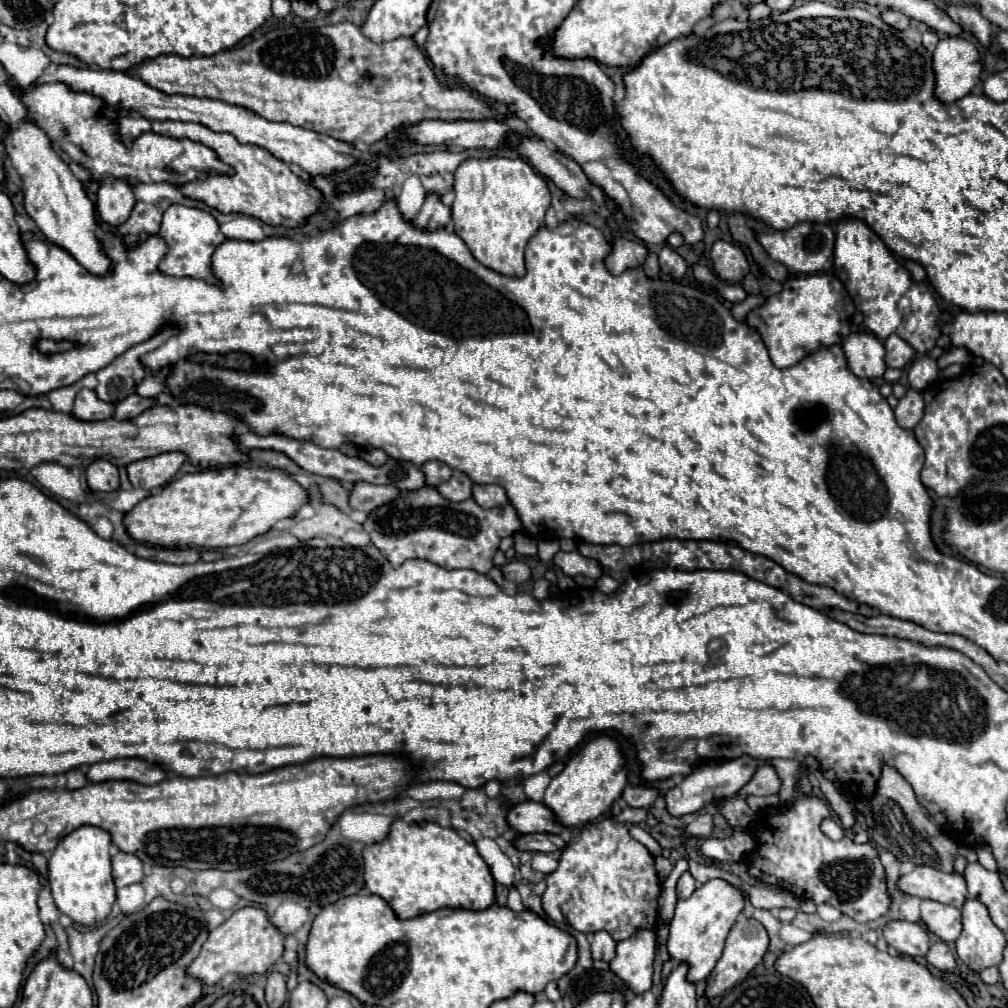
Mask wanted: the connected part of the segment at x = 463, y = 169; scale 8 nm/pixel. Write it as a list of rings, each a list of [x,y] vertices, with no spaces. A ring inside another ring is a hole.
[[[466,158],[454,174],[454,192],[456,200],[452,204],[452,222],[454,232],[468,244],[472,256],[486,268],[504,274],[504,276],[522,276],[524,268],[524,248],[528,240],[544,224],[544,214],[550,206],[550,190],[542,176],[522,158]]]

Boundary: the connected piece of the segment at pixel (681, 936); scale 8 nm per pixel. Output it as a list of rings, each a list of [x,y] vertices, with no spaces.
[[[710,880],[702,884],[690,898],[678,900],[674,918],[670,922],[670,932],[666,948],[672,960],[688,964],[688,982],[696,984],[710,976],[718,958],[722,956],[726,936],[736,922],[736,916],[742,912],[744,900],[742,892],[724,880]]]

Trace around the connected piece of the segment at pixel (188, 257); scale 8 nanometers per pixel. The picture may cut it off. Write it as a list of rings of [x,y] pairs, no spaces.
[[[172,204],[162,218],[162,226],[160,226],[160,236],[168,242],[168,256],[164,258],[164,262],[160,264],[160,270],[164,274],[170,276],[188,276],[188,278],[200,278],[206,282],[214,282],[220,284],[210,270],[210,256],[216,250],[216,246],[220,246],[226,238],[222,236],[222,232],[218,230],[218,222],[214,220],[212,214],[198,210],[198,208],[188,208],[188,206],[180,206],[180,204]]]

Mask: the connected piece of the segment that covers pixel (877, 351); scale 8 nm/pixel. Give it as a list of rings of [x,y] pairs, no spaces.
[[[856,332],[842,338],[842,350],[850,372],[860,378],[880,378],[886,370],[882,342],[868,332]]]

